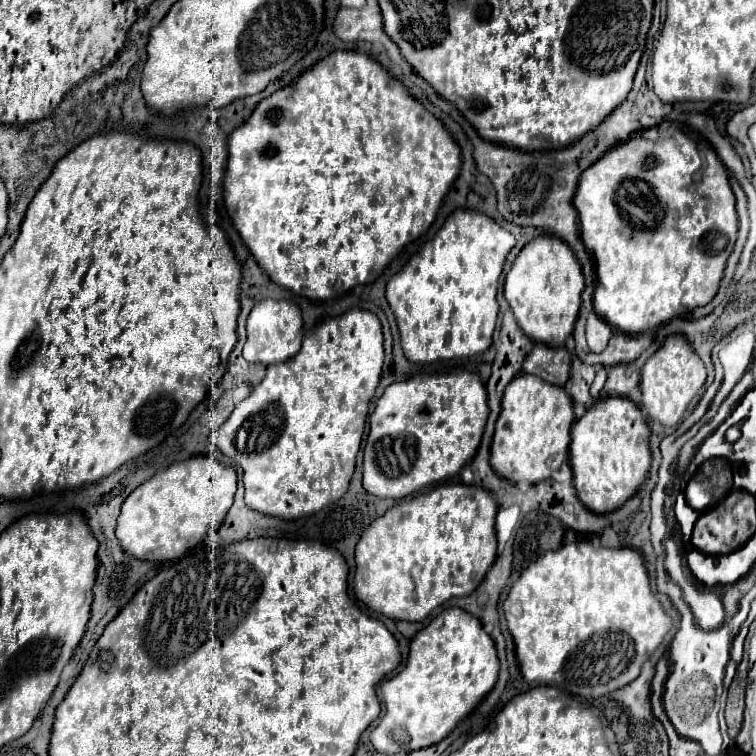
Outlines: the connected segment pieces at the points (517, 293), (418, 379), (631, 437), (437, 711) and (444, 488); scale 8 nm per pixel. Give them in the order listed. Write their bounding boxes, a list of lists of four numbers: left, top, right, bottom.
[[505,236,585,348],[363,370,489,498],[569,396,651,514],[371,608,497,754],[355,484,497,622]]

